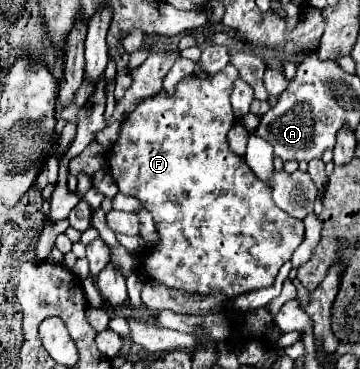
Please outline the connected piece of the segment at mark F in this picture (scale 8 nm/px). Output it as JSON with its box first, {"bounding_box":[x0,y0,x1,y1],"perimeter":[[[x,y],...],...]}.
{"bounding_box":[108,64,304,298],"perimeter":[[[228,64],[222,72],[198,78],[194,74],[176,84],[174,94],[156,94],[144,98],[136,112],[130,112],[120,126],[120,136],[110,148],[108,170],[118,190],[136,196],[154,216],[160,244],[150,250],[140,272],[152,282],[166,284],[190,294],[222,292],[228,298],[274,284],[278,270],[292,258],[292,252],[304,240],[304,222],[290,218],[272,202],[270,186],[262,182],[244,162],[242,156],[228,148],[226,134],[236,118],[230,106],[232,82],[238,70]]]}

